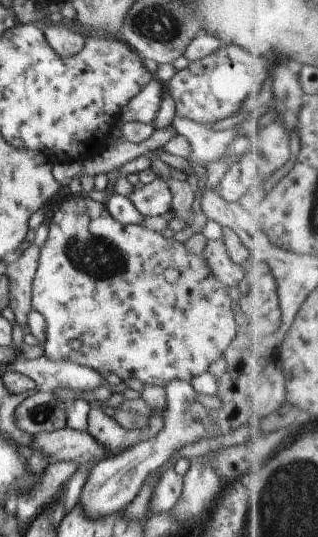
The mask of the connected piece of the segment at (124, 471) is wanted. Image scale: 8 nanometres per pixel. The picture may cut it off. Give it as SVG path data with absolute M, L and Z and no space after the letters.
M171 379L164 385L166 419L162 430L147 441L135 443L100 460L90 469L90 477L80 491L80 505L86 515L100 517L116 513L125 508L136 497L148 473L156 471L174 450L186 444L210 437L212 425L206 416L206 409L194 400L195 391L186 380Z

